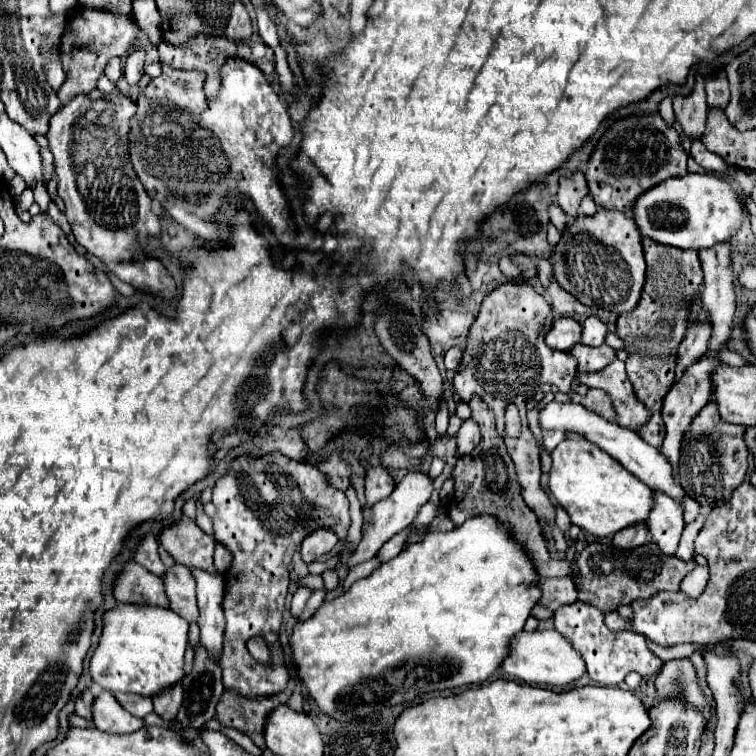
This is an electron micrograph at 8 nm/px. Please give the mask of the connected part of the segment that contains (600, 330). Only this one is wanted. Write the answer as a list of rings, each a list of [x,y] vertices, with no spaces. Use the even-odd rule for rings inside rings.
[[[589,317],[583,323],[581,343],[583,345],[589,345],[589,347],[599,347],[599,345],[603,345],[607,333],[609,333],[609,329],[607,329],[607,325],[599,317]]]

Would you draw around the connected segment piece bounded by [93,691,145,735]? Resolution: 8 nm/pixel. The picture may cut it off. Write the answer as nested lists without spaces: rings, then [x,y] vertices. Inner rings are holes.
[[[103,691],[93,705],[93,723],[97,729],[105,731],[105,733],[117,733],[117,735],[125,735],[125,733],[135,733],[139,729],[145,727],[143,719],[133,717],[131,713],[127,713],[113,697],[113,693]]]

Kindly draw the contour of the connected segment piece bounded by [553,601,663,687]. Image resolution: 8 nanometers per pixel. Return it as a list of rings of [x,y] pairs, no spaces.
[[[577,601],[573,605],[559,607],[553,615],[553,621],[555,621],[555,631],[565,635],[573,643],[573,647],[581,653],[583,661],[587,663],[589,677],[599,685],[617,687],[631,671],[637,671],[641,677],[655,677],[655,673],[659,673],[663,665],[663,661],[649,651],[643,635],[633,631],[619,631],[619,633],[609,631],[603,621],[603,613],[589,603]]]

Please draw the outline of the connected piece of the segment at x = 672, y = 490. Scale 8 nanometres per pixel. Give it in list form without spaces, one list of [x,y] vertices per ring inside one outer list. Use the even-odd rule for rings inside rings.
[[[551,401],[551,403],[547,403],[543,407],[543,411],[539,415],[539,423],[541,423],[541,431],[543,431],[543,449],[547,453],[551,453],[567,437],[569,431],[579,433],[579,435],[587,437],[587,441],[599,445],[603,451],[607,451],[611,457],[615,457],[629,473],[633,473],[635,477],[639,477],[649,489],[653,489],[657,493],[665,493],[667,497],[671,497],[677,503],[681,503],[681,499],[683,499],[685,493],[683,493],[681,485],[677,483],[677,479],[673,477],[671,463],[667,463],[667,459],[659,453],[659,449],[647,445],[639,437],[639,433],[623,429],[623,427],[619,427],[615,423],[609,423],[603,417],[591,413],[589,409],[583,409],[581,405],[575,405],[575,403],[557,403],[557,401]]]

